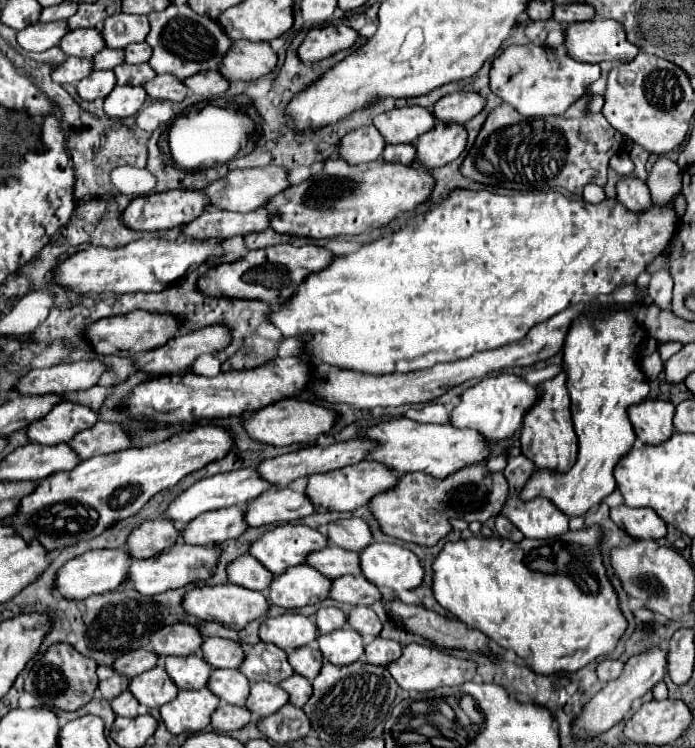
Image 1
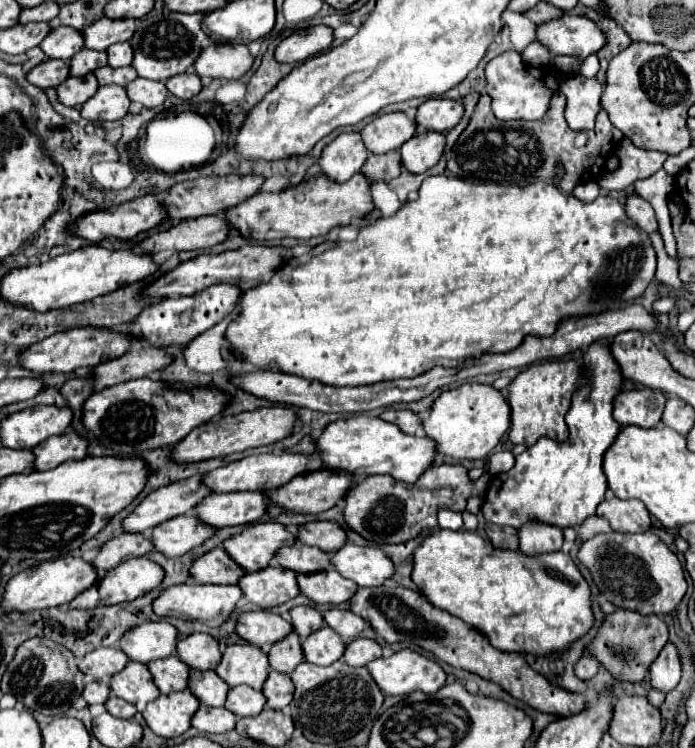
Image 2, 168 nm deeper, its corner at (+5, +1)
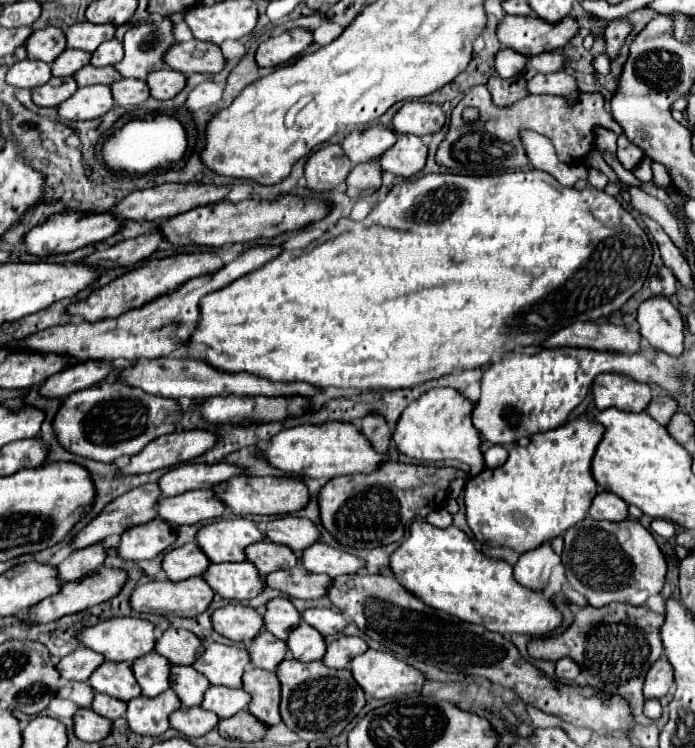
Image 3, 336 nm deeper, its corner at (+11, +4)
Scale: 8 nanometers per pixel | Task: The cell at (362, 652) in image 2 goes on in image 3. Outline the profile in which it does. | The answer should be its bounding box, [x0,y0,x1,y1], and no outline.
[324,635,368,669]

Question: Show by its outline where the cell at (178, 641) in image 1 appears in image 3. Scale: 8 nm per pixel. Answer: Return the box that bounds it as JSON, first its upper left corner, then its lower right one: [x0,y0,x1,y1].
[78,617,154,663]

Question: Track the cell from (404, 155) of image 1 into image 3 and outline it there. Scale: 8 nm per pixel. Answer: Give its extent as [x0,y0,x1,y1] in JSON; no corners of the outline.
[346,161,382,199]

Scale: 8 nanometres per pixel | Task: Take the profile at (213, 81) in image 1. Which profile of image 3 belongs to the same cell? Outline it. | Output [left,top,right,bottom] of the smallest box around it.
[146,69,186,99]

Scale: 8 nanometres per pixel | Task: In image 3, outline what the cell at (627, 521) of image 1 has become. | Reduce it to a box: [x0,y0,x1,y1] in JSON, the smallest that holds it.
[590,491,628,521]

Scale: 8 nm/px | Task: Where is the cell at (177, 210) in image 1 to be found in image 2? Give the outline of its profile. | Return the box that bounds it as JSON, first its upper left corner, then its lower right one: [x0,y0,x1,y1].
[70,194,166,244]

